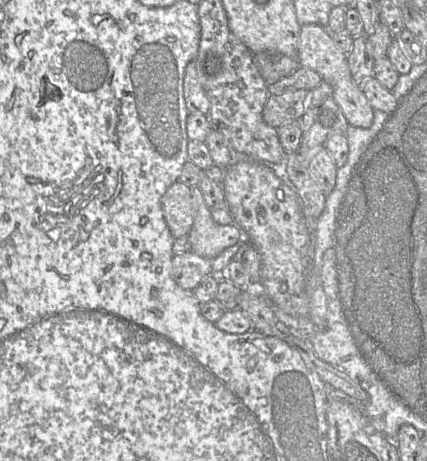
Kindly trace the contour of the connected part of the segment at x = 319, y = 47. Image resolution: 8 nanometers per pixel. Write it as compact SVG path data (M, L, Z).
M302 25L300 30L297 60L300 67L309 68L320 75L322 81L333 89L336 103L340 107L349 125L359 128L371 126L374 110L361 88L354 82L349 64L348 55L341 52L332 39L332 33L319 25Z

